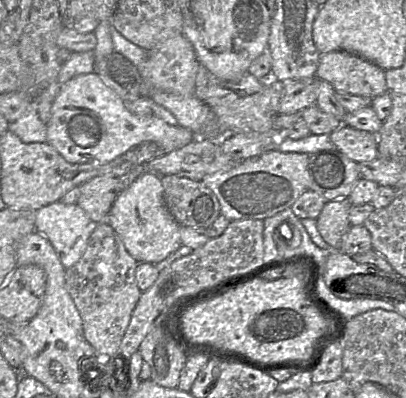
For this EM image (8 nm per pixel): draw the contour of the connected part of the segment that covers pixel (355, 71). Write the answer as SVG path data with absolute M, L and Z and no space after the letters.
M348 51L321 53L315 75L330 83L336 91L375 97L386 92L385 70L367 59Z

